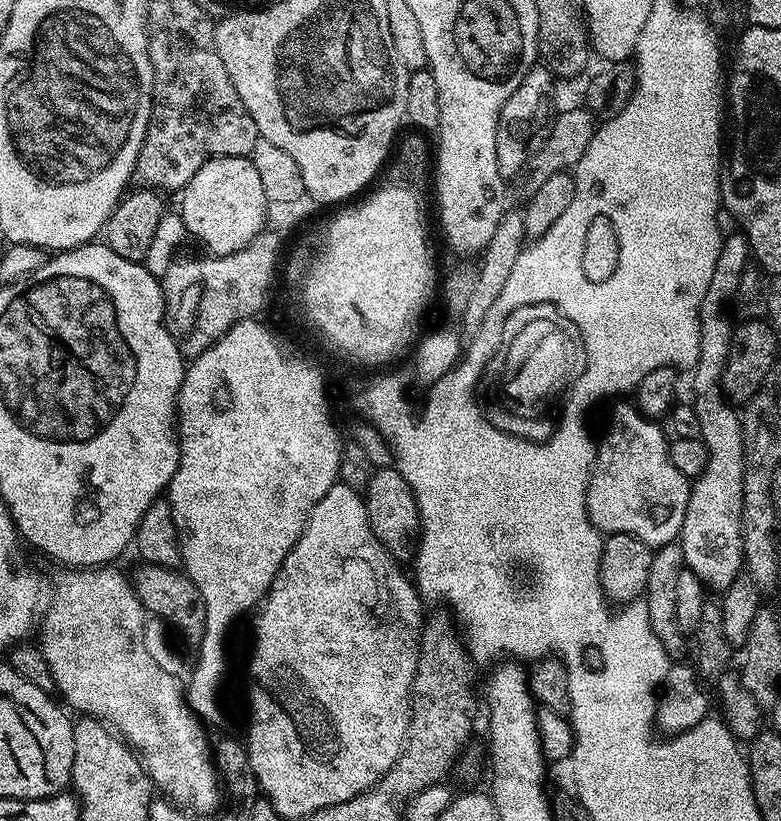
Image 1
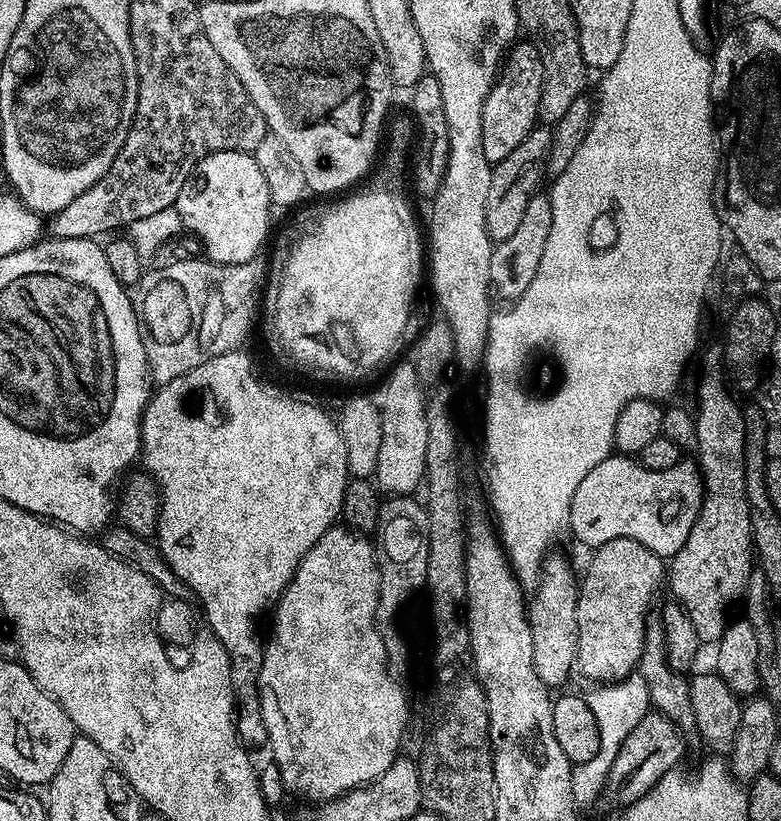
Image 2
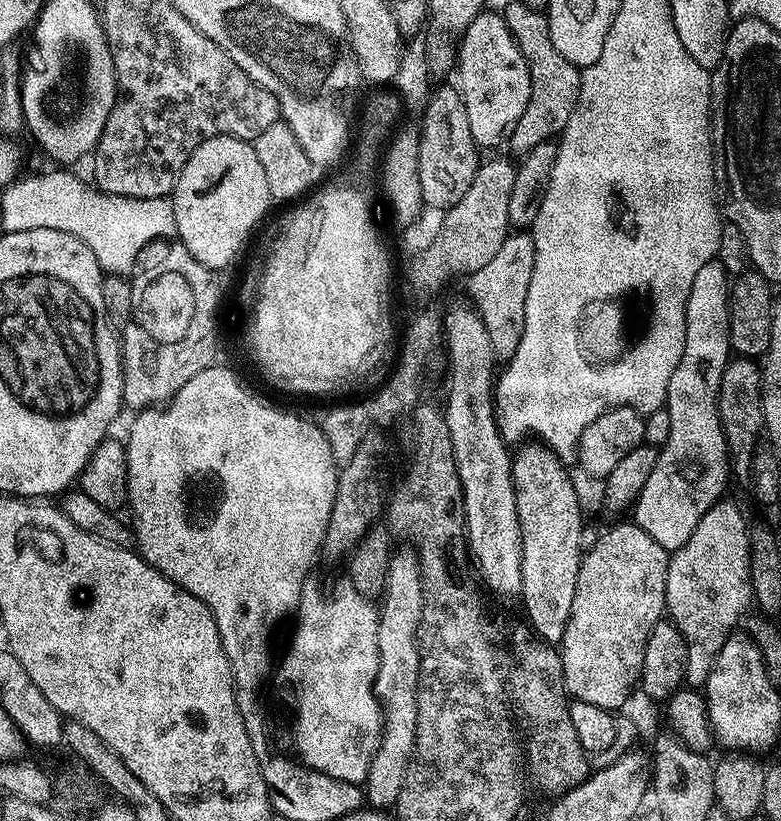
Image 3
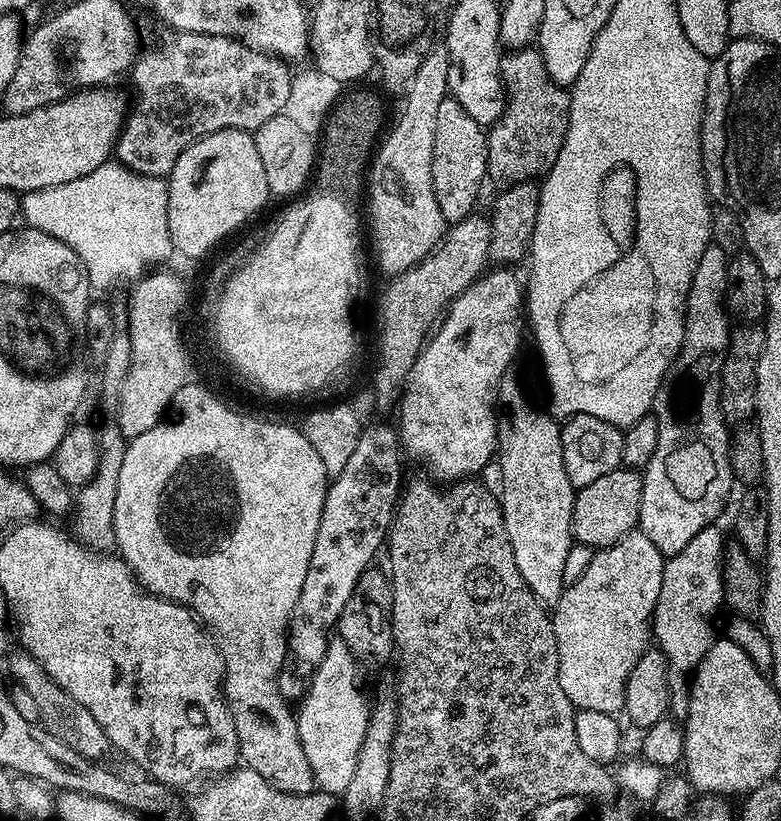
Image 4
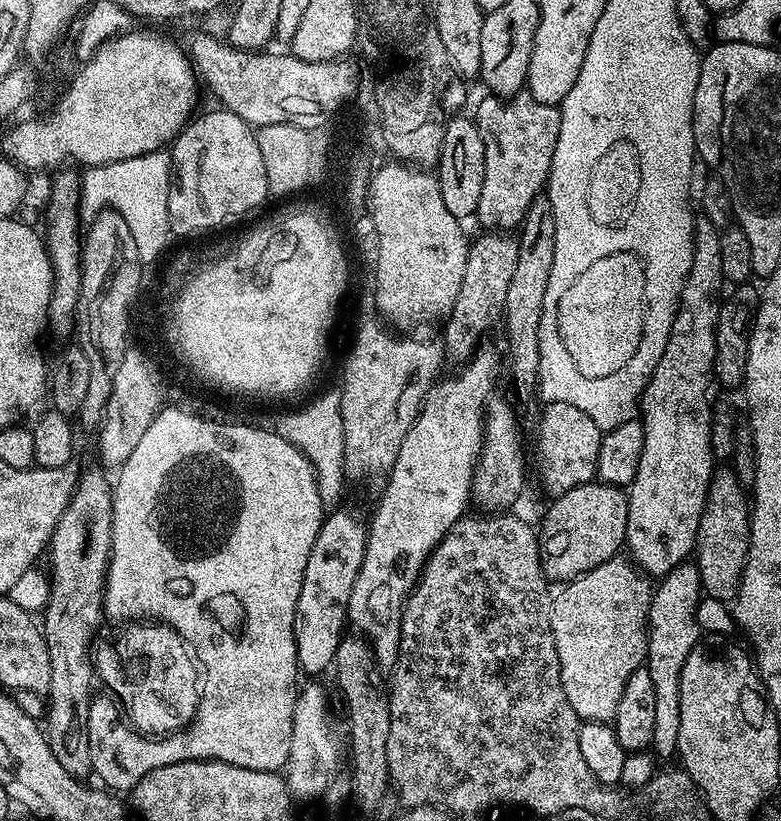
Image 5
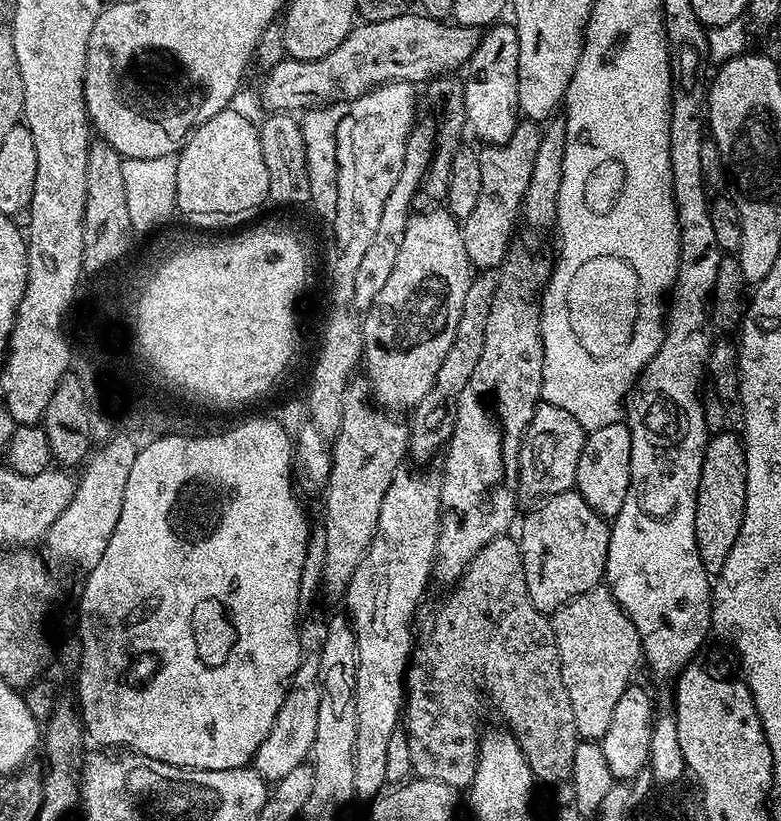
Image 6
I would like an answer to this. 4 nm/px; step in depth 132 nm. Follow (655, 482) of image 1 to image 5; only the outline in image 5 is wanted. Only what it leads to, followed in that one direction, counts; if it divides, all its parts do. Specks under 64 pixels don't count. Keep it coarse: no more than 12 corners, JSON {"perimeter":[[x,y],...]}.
{"perimeter":[[697,219],[670,338],[640,398],[626,548],[693,555],[714,473],[720,233]]}

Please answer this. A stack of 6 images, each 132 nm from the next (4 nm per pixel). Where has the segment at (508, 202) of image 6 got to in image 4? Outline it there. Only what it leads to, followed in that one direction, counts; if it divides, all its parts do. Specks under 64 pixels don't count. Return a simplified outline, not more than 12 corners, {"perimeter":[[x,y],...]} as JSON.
{"perimeter":[[539,47],[500,57],[504,113],[487,129],[503,190],[554,166],[570,92]]}

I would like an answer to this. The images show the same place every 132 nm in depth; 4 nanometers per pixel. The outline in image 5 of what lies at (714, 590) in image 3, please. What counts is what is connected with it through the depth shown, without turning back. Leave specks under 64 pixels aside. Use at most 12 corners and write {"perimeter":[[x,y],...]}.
{"perimeter":[[699,571],[655,585],[646,667],[660,762],[677,755],[682,666],[702,640]]}

